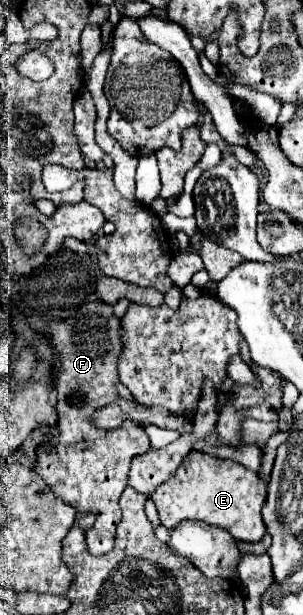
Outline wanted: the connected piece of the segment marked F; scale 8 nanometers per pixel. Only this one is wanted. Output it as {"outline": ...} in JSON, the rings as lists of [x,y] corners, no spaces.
{"outline":[[[92,301],[82,303],[82,307],[76,309],[76,315],[70,315],[62,321],[50,321],[50,339],[54,345],[56,359],[60,363],[58,367],[58,435],[44,447],[38,447],[38,461],[36,471],[46,483],[54,489],[54,493],[64,499],[66,503],[74,505],[78,511],[92,511],[96,513],[96,523],[86,531],[86,543],[88,551],[92,555],[104,555],[114,547],[116,527],[120,523],[120,505],[118,499],[128,483],[128,469],[130,461],[136,455],[142,455],[150,449],[150,439],[144,433],[144,429],[134,421],[124,421],[116,429],[100,429],[92,421],[92,413],[106,407],[108,403],[118,401],[118,359],[122,353],[122,327],[120,319],[114,315],[112,305],[104,301]]]}

